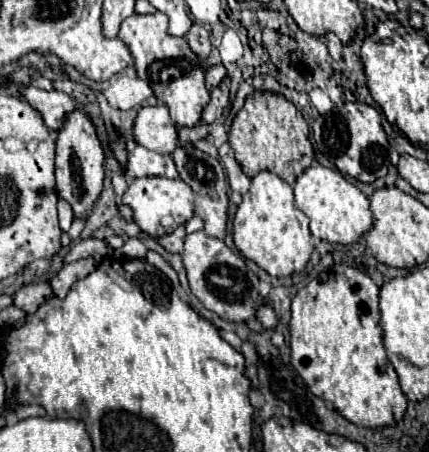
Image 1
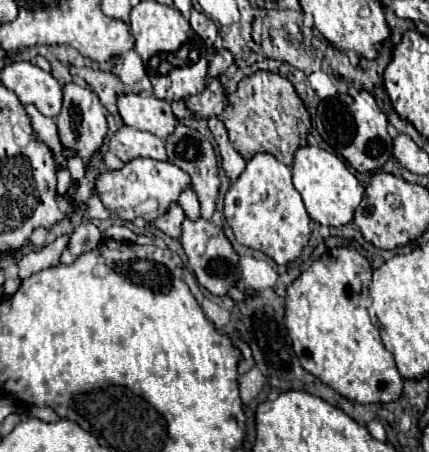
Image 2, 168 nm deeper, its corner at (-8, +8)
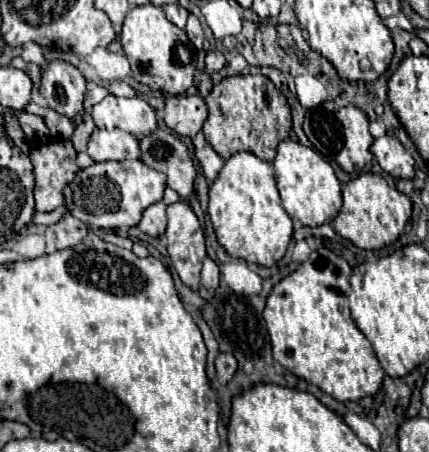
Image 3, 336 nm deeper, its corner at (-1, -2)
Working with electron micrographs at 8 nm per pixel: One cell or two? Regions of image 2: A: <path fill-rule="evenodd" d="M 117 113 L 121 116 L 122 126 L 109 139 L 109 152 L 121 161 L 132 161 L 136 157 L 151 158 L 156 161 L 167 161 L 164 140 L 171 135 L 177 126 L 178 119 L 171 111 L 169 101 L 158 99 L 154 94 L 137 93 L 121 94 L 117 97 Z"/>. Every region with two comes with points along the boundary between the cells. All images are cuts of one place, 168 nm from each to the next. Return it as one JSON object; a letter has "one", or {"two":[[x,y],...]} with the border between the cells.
{"A":{"two":[[122,124],[124,123],[138,130],[147,130],[163,140]]}}

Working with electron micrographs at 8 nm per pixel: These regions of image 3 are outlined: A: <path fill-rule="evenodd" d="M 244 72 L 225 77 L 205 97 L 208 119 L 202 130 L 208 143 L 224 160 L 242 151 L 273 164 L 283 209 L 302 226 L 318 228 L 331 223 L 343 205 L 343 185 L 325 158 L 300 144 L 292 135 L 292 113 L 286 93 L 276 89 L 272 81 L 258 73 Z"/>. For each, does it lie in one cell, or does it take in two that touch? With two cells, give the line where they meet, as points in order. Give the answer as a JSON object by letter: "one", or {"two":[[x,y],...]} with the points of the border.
{"A":{"two":[[292,137],[286,138],[277,147],[273,163]]}}

